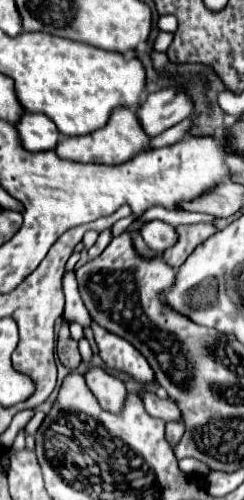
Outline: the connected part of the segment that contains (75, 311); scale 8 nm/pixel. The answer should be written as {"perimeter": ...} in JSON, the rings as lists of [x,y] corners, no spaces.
{"perimeter":[[[73,271],[65,273],[63,277],[63,291],[65,291],[65,309],[63,309],[63,319],[69,323],[79,323],[81,327],[89,329],[91,327],[91,317],[81,301],[79,289],[77,289],[77,281]]]}

